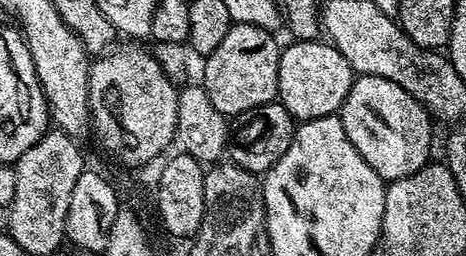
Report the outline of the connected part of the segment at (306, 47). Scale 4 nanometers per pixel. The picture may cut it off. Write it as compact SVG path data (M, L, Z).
M303 39L290 44L282 50L279 61L279 102L297 121L338 114L355 78L347 57L328 41Z

